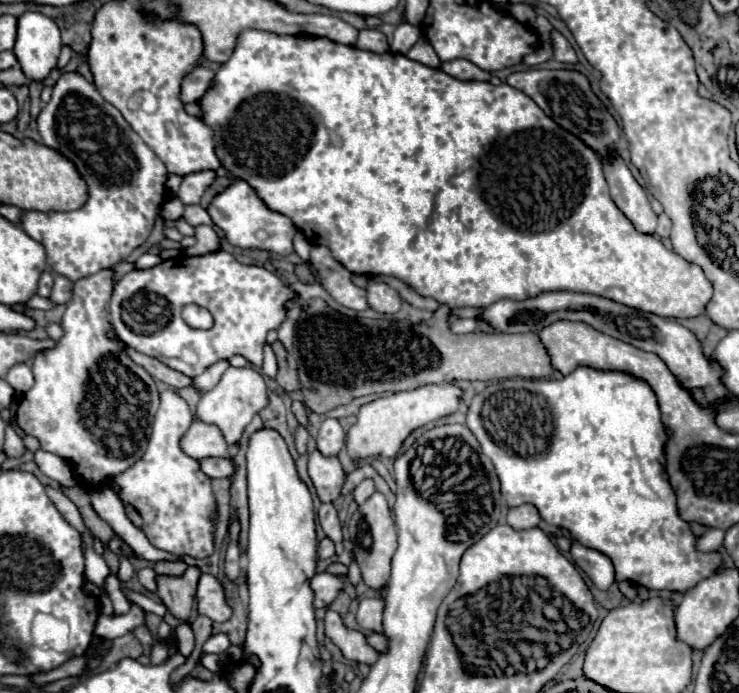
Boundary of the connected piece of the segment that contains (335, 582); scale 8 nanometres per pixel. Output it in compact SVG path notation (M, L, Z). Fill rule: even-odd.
M316 573L314 579L312 579L312 589L316 593L314 607L316 609L328 607L338 597L342 587L344 587L344 579L342 577L330 575L330 573Z

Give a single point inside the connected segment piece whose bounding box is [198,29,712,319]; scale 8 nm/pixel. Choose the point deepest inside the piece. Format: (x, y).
(453, 186)

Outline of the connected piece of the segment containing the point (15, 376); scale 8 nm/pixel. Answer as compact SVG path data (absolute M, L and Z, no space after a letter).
M26 363L14 365L4 379L6 379L6 381L14 387L14 391L20 393L20 395L24 395L26 391L30 391L30 389L32 389L32 383L34 383L32 369L30 369L30 365L26 365Z

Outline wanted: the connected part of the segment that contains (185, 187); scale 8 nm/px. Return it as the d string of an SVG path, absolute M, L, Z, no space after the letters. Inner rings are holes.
M198 171L192 175L186 175L180 189L178 189L178 197L184 205L192 205L192 203L200 203L204 191L212 185L212 181L216 179L214 171Z

